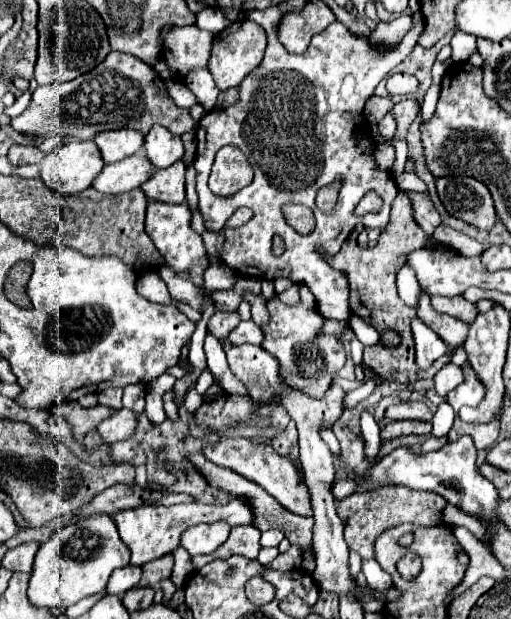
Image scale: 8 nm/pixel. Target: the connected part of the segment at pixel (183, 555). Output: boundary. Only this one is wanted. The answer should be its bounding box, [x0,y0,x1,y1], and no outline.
[171,546,193,588]

